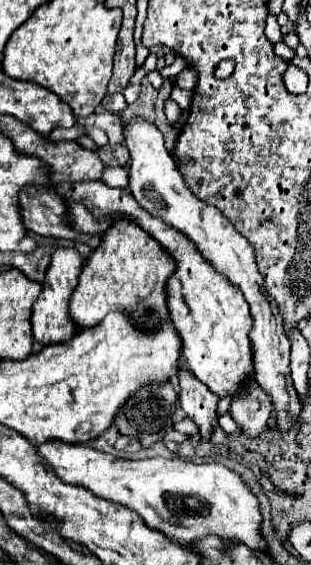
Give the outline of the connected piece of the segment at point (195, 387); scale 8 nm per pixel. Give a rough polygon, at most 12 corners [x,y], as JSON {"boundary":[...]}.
{"boundary":[[180,365],[180,407],[210,439],[218,423],[214,395]]}

